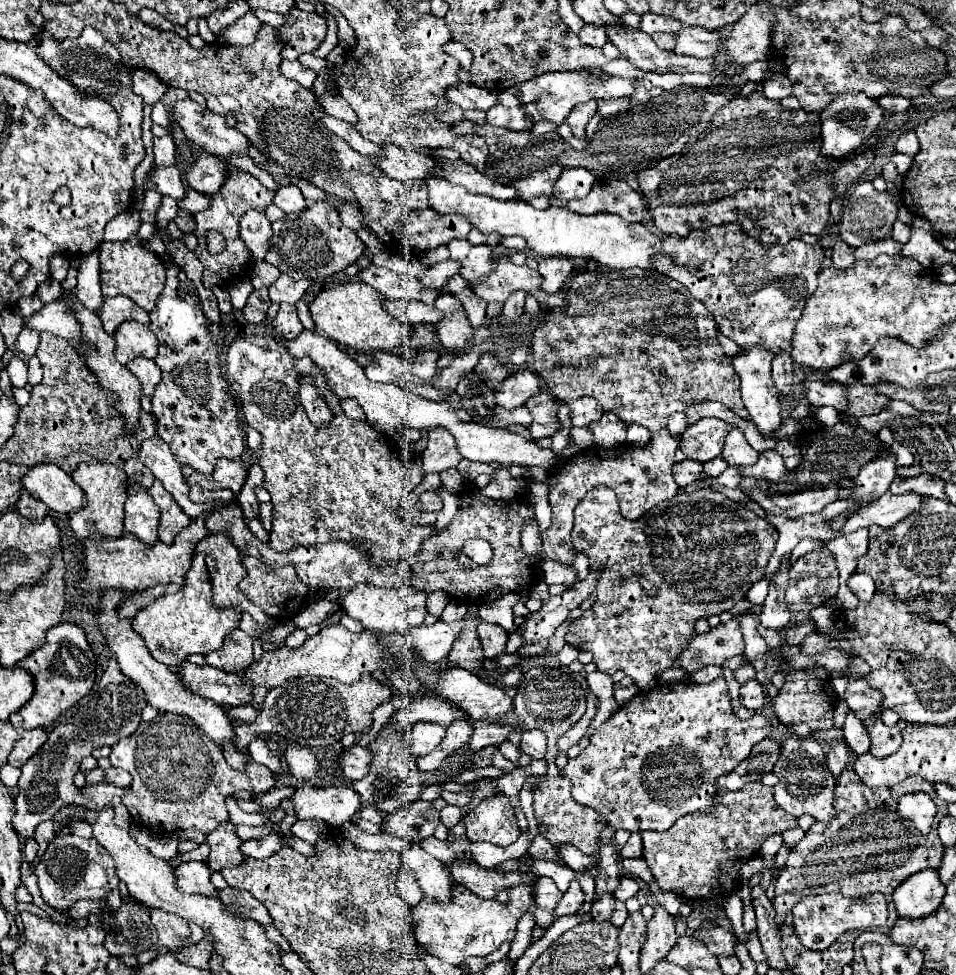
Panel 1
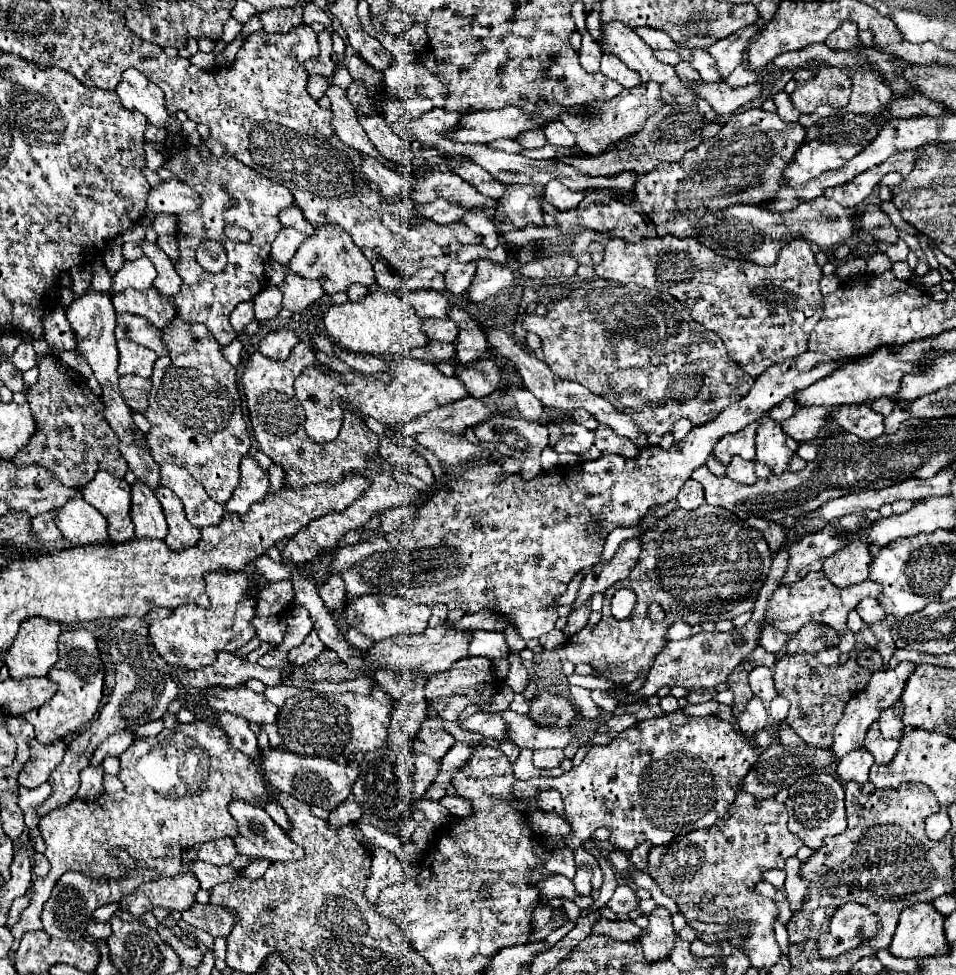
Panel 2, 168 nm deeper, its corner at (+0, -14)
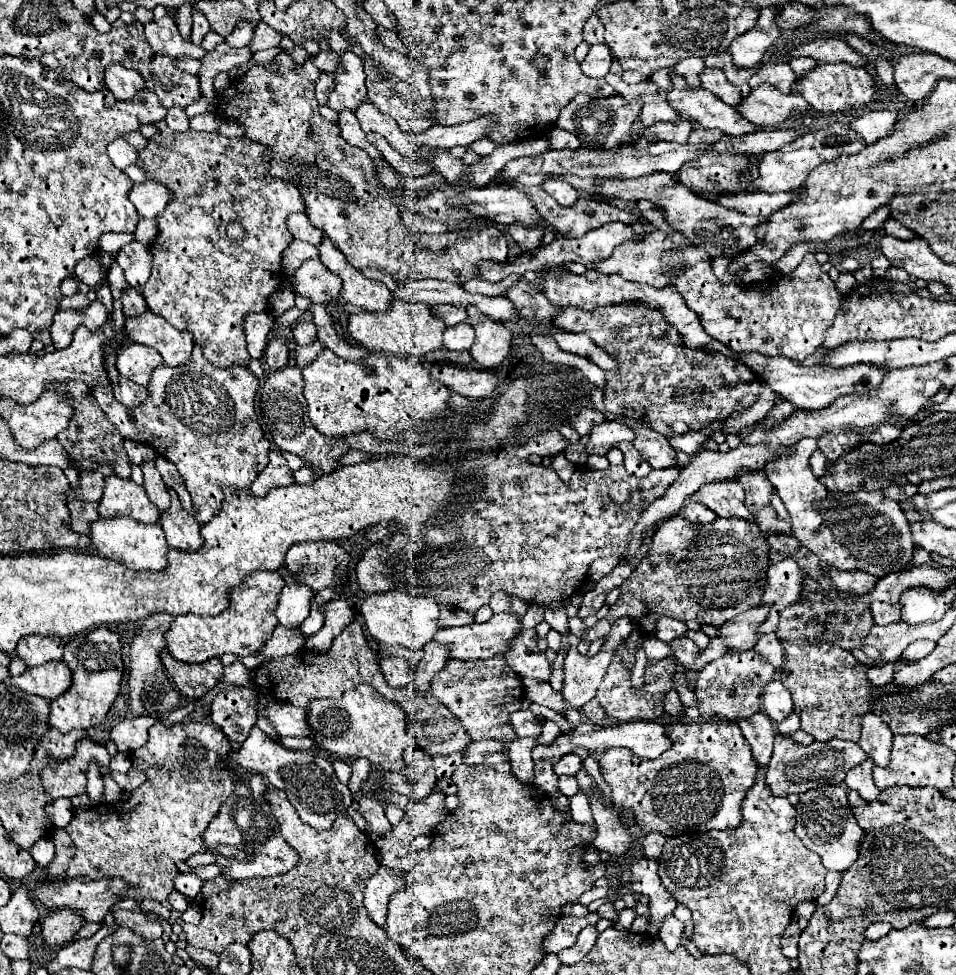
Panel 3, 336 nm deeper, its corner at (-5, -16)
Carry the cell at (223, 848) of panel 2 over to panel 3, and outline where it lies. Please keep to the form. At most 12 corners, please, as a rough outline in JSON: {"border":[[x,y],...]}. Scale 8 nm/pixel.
{"border":[[211,852],[195,854],[186,861],[192,868],[213,864]]}

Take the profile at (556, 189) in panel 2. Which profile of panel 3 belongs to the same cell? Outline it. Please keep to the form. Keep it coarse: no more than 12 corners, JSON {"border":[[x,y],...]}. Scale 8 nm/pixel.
{"border":[[547,180],[543,190],[561,206],[573,206],[577,190],[565,180]]}

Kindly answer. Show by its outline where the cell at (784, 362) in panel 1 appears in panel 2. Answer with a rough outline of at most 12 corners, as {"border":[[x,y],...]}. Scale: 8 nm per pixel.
{"border":[[784,398],[770,408],[768,416],[782,422],[794,414],[796,400]]}

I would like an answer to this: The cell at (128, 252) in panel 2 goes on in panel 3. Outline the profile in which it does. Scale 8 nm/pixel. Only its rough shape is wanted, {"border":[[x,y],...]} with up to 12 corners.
{"border":[[129,242],[117,254],[125,280],[141,288],[151,274],[151,252]]}

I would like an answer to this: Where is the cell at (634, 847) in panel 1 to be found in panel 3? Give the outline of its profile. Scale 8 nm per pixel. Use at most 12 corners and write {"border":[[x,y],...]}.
{"border":[[649,832],[643,840],[647,858],[659,858],[667,836]]}

